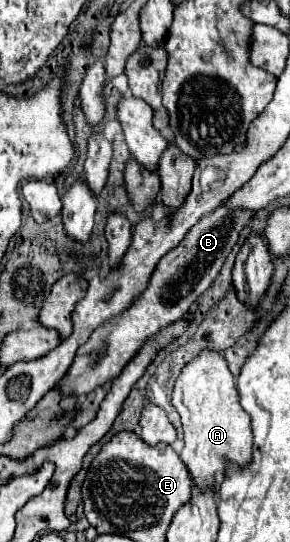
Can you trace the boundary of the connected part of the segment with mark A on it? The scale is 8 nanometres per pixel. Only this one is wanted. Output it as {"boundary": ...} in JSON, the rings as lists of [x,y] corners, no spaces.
{"boundary":[[[202,351],[186,365],[176,379],[172,405],[180,413],[184,427],[184,447],[180,451],[180,459],[190,469],[198,489],[218,489],[218,481],[224,477],[228,463],[242,467],[252,461],[250,417],[238,403],[236,381],[220,353]]]}

